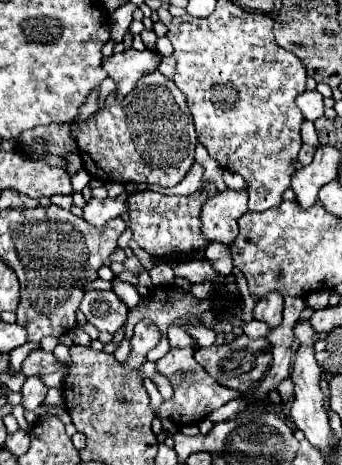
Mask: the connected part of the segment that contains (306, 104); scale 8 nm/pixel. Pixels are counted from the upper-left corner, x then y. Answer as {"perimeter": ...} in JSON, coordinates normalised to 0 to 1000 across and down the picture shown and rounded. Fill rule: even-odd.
{"perimeter":[[[895,194],[865,211],[871,232],[895,258],[924,258],[947,249],[947,206],[930,194]]]}

